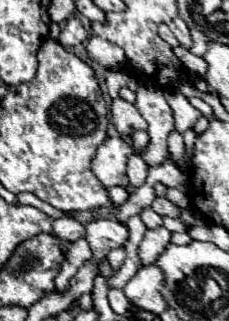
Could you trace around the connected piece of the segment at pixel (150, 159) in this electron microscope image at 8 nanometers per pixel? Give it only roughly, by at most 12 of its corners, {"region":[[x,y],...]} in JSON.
{"region":[[142,85],[136,109],[148,121],[144,161],[158,165],[168,155],[174,113],[160,87]]}

